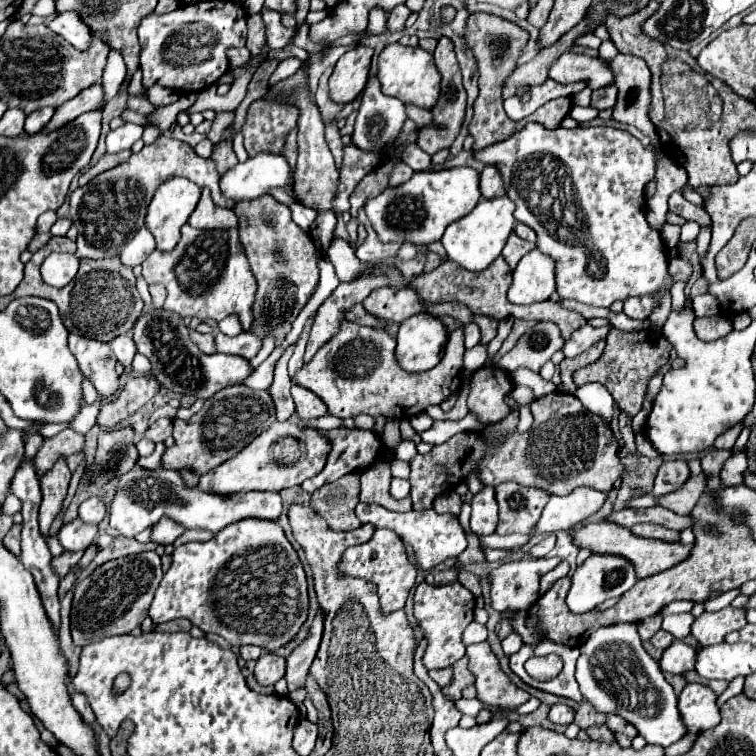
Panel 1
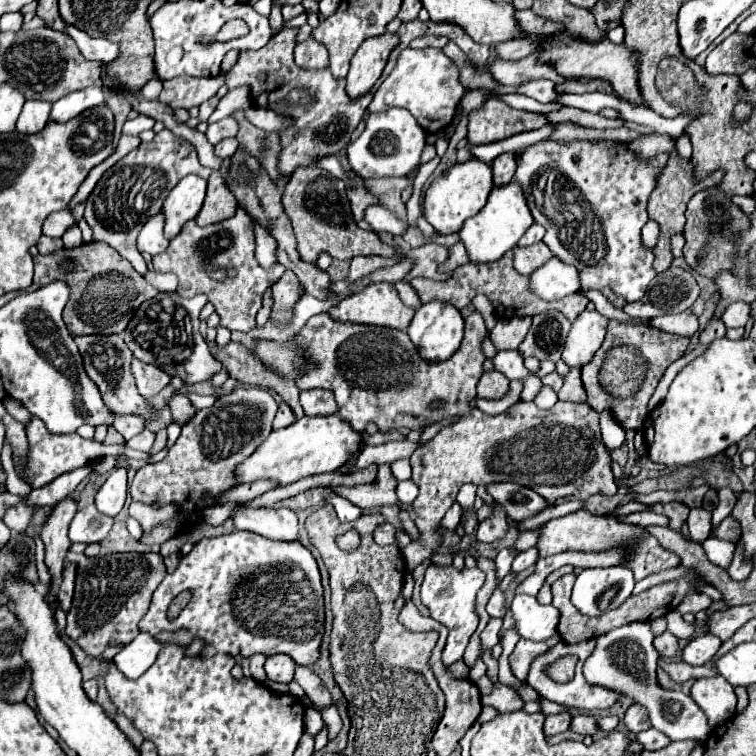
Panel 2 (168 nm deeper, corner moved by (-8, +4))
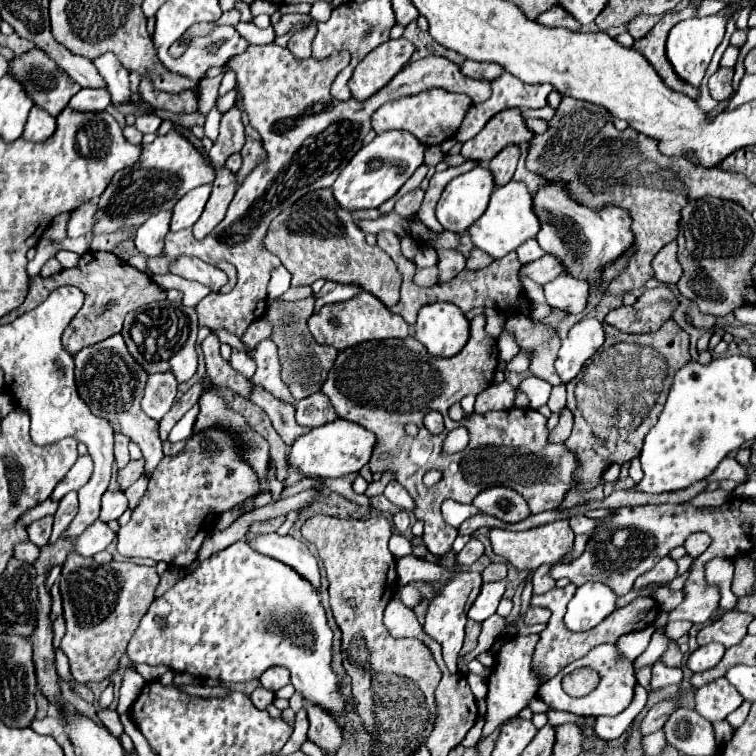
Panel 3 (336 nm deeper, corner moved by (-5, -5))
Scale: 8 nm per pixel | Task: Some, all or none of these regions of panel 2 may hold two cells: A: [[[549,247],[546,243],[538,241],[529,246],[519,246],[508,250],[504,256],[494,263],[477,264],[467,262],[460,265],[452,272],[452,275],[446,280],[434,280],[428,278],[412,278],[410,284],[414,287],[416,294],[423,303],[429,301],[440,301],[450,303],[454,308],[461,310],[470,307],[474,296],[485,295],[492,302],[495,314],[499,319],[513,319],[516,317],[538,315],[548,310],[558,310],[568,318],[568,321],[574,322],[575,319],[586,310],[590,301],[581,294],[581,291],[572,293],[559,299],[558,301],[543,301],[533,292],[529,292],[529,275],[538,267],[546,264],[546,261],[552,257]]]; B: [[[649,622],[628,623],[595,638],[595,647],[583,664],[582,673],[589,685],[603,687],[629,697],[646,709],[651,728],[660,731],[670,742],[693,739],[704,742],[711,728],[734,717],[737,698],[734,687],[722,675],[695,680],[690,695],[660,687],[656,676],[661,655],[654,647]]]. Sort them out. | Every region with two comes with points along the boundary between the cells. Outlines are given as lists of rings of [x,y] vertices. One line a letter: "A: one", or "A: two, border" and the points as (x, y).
A: two, border (511, 249), (513, 268), (522, 275), (528, 276)
B: two, border (688, 696), (703, 712), (707, 719), (707, 724), (711, 727)

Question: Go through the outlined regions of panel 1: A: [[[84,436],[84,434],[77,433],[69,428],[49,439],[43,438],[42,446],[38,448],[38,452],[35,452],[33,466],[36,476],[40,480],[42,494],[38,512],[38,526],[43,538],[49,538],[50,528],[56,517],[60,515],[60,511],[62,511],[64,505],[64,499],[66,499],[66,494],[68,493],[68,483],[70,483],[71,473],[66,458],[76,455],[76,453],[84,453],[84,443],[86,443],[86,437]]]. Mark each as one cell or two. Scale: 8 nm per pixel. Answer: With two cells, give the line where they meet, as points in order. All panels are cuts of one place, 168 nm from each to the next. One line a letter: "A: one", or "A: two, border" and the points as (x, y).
A: two, border (65, 458), (61, 457), (39, 478)

